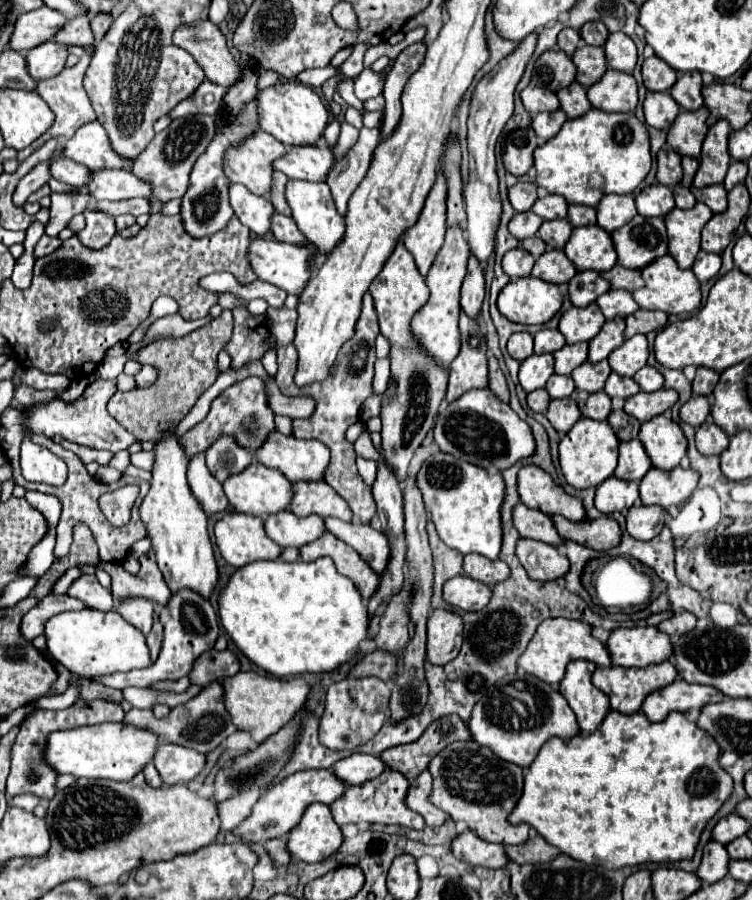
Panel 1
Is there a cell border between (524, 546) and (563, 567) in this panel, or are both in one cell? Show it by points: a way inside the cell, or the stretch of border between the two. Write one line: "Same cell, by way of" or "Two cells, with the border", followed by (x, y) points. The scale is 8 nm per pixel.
Same cell, by way of (540, 555), (551, 565)

